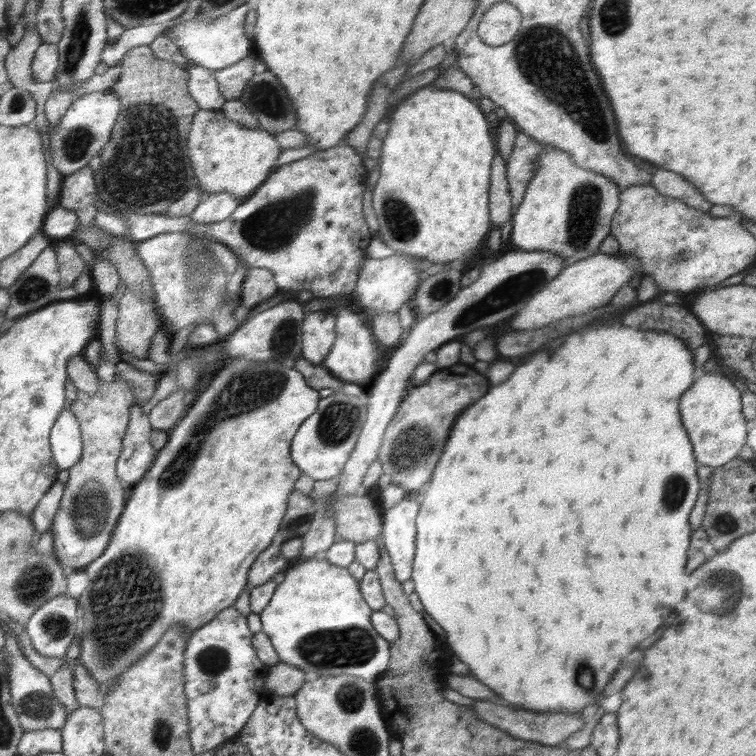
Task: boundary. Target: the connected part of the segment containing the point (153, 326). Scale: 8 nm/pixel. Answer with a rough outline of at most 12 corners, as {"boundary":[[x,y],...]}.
{"boundary":[[126,289],[119,302],[119,350],[146,360],[159,326],[148,297]]}

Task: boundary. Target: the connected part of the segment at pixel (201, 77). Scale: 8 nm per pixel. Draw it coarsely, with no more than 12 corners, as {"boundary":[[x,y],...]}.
{"boundary":[[189,61],[188,92],[202,110],[220,110],[227,100],[215,70]]}

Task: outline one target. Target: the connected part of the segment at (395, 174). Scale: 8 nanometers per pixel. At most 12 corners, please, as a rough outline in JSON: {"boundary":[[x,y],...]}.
{"boundary":[[422,87],[391,110],[380,238],[468,264],[492,226],[496,146],[477,101]]}

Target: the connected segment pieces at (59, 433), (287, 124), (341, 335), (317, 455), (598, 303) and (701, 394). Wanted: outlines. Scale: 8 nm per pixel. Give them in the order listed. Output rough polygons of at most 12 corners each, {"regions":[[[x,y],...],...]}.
{"regions":[[[67,407],[52,430],[60,471],[83,453],[80,424]],[[255,74],[239,99],[262,130],[296,126],[296,109],[278,77]],[[335,308],[336,338],[320,365],[344,382],[380,370],[369,321]],[[366,395],[321,398],[292,440],[314,481],[342,474],[366,421]],[[636,256],[566,264],[512,319],[550,325],[610,304],[642,272]],[[706,372],[680,398],[697,467],[739,455],[740,390]]]}

